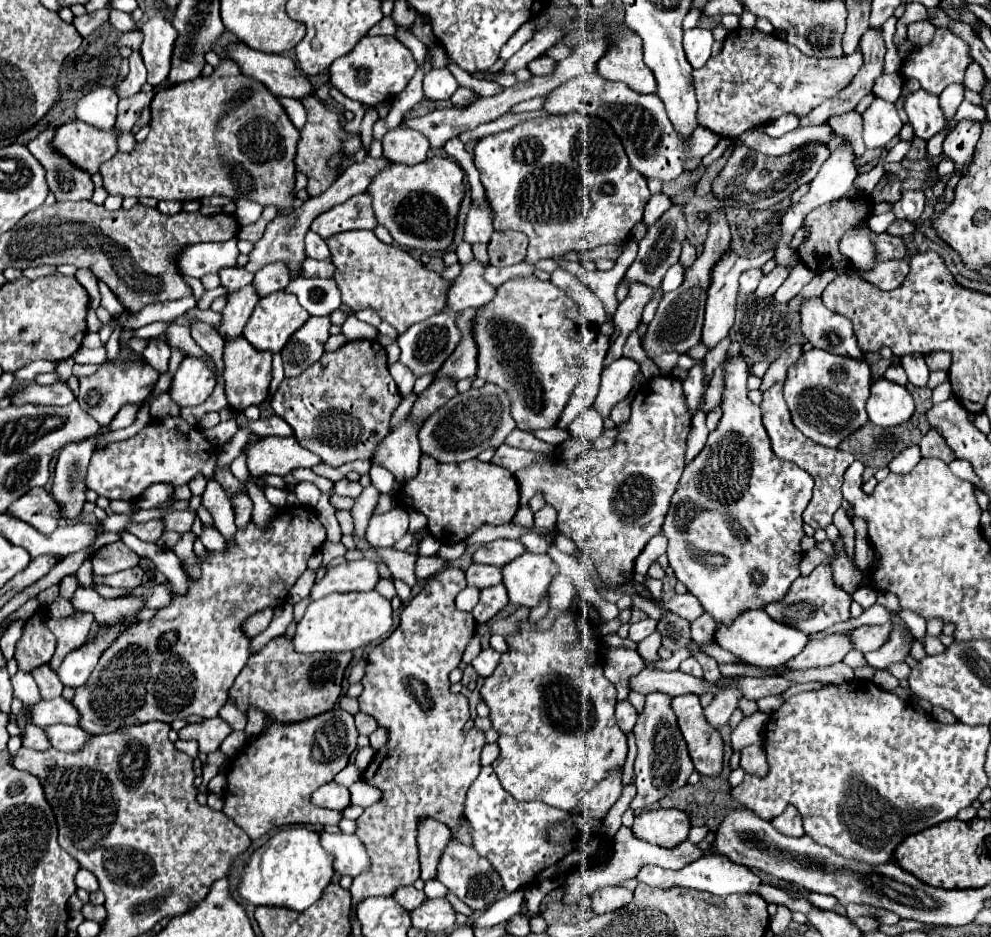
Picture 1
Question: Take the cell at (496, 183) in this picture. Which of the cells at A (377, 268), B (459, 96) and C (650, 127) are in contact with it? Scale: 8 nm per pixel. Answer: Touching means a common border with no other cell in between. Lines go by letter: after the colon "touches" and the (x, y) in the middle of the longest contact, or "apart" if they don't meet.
A: apart
B: apart
C: touches (614, 134)

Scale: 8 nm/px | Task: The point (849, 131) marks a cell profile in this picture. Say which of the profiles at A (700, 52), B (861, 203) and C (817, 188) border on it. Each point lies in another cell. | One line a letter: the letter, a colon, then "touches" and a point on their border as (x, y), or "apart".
A: apart
B: apart
C: touches (850, 148)

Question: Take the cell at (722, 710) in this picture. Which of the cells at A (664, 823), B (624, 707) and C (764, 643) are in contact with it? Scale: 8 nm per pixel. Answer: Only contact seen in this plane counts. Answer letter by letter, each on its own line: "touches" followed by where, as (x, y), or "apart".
A: apart
B: apart
C: apart

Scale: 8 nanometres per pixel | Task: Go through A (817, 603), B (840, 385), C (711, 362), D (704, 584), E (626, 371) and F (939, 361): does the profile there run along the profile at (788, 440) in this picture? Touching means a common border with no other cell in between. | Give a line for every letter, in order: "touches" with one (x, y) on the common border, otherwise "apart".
A: apart
B: touches (798, 428)
C: apart
D: touches (789, 461)
E: apart
F: apart

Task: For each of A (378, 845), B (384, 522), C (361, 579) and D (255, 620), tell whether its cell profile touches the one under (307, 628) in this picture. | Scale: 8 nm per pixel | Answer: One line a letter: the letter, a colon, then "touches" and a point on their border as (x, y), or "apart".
A: touches (385, 636)
B: apart
C: touches (343, 592)
D: apart

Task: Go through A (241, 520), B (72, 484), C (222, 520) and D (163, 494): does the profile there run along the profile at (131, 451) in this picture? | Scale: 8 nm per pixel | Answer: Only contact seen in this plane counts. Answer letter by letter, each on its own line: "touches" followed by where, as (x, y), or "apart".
A: touches (238, 493)
B: touches (87, 470)
C: touches (222, 488)
D: touches (154, 484)

